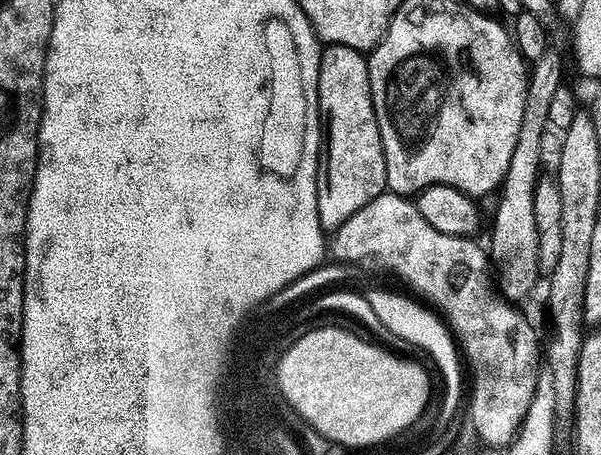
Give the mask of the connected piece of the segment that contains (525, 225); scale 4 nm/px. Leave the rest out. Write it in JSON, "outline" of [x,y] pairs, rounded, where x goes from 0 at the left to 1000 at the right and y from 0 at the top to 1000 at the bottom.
{"outline":[[[910,108],[903,125],[885,132],[884,163],[880,165],[880,204],[874,211],[874,237],[870,240],[870,275],[864,275],[864,310],[857,310],[857,336],[850,336],[850,363],[844,363],[840,396],[834,402],[827,437],[827,466],[820,473],[820,510],[814,516],[810,532],[810,560],[827,585],[824,596],[824,622],[832,646],[842,659],[860,670],[865,657],[887,631],[887,620],[897,613],[890,593],[890,510],[887,503],[887,470],[890,468],[890,442],[887,440],[887,418],[894,404],[900,376],[900,303],[913,279],[910,237],[917,231],[917,211],[923,207],[923,196],[937,189],[933,174],[933,121],[922,108]]]}

